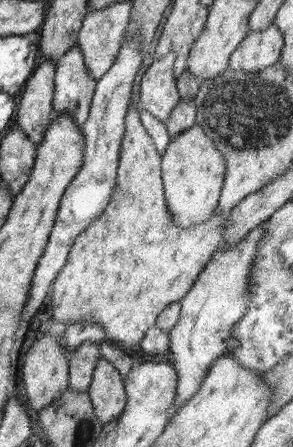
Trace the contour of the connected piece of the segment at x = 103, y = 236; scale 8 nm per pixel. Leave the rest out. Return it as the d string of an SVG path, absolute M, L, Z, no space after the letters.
M130 103L127 111L125 133L121 144L119 166L117 169L116 188L114 189L114 193L112 193L112 197L104 213L92 221L92 225L88 225L88 229L84 233L80 233L80 237L76 237L76 243L73 243L74 247L71 248L66 265L62 267L60 275L57 275L52 283L51 311L53 315L52 319L55 321L57 328L66 327L75 323L92 322L105 329L106 339L108 341L112 341L121 348L128 350L128 347L139 344L143 340L144 334L155 325L157 315L165 307L168 307L171 303L179 302L190 291L199 273L204 270L212 255L223 245L223 231L225 228L223 225L225 225L229 213L216 207L213 211L213 216L209 220L184 229L177 226L177 223L172 219L167 201L164 197L163 180L161 179L161 156L156 151L156 147L154 147L152 139L146 133L146 129L142 126L139 117L140 109L135 108Z

